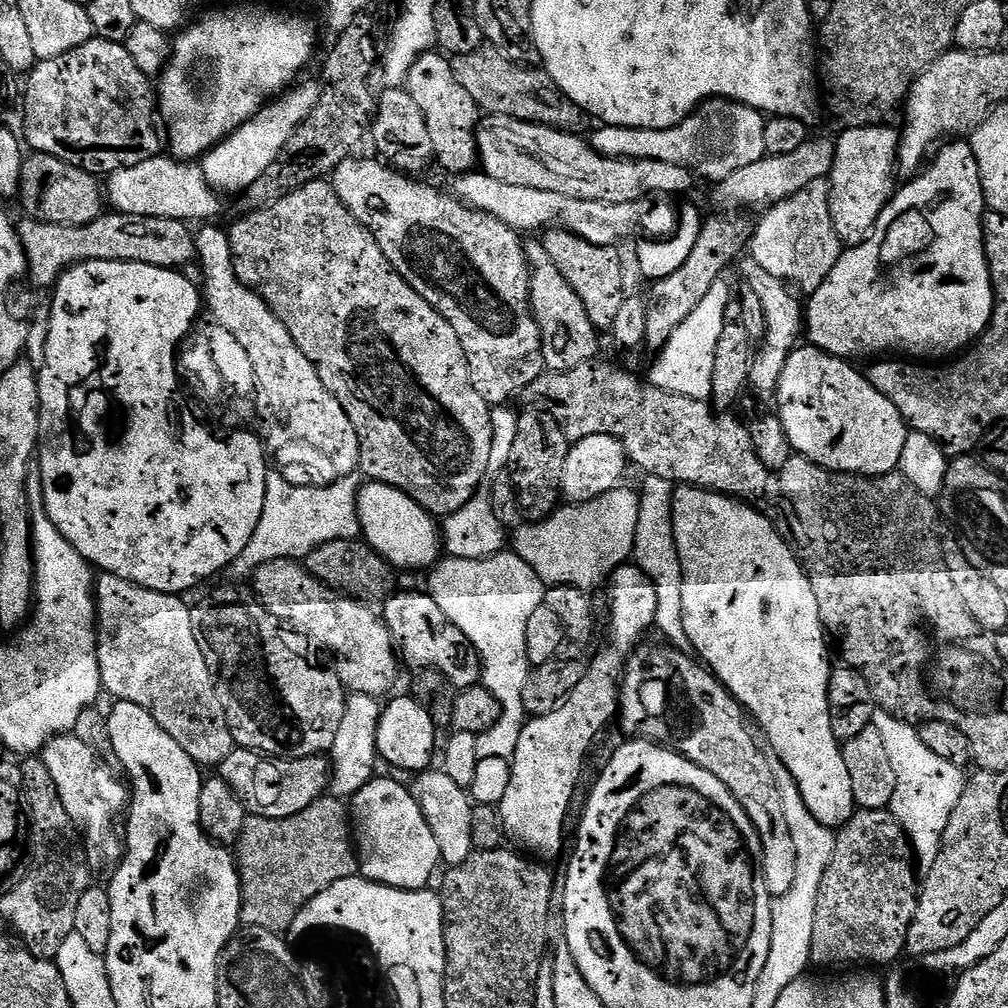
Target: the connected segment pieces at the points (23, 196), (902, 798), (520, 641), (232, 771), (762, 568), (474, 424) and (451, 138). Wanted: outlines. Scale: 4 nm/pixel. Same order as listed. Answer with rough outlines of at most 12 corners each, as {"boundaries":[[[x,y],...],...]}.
{"boundaries":[[[25,155],[25,217],[86,226],[106,212],[101,181],[62,158]],[[880,710],[892,817],[930,869],[965,773],[909,721]],[[512,550],[448,556],[427,591],[500,703],[480,758],[526,723],[526,626],[546,585]],[[239,746],[218,774],[249,816],[290,818],[326,795],[324,756]],[[672,494],[691,651],[806,810],[858,810],[818,598],[753,505]],[[327,179],[227,229],[360,439],[433,517],[490,475],[454,326]],[[423,52],[406,87],[451,174],[480,162],[482,113],[451,59]]]}

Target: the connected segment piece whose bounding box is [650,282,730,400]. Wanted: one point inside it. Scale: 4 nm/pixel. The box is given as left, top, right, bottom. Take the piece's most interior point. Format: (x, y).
(685, 366)

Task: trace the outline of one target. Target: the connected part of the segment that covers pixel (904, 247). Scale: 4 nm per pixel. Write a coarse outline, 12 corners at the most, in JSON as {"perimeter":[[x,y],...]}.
{"perimeter":[[948,142],[841,251],[811,347],[932,362],[992,320],[986,201]]}

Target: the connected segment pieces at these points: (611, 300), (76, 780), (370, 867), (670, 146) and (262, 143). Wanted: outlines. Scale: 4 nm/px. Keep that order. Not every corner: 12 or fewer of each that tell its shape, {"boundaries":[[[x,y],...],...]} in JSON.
{"boundaries":[[[563,230],[543,233],[558,274],[597,330],[625,295],[615,246]],[[74,734],[42,753],[93,869],[124,858],[96,781],[96,751]],[[411,787],[350,800],[359,875],[418,892],[442,861]],[[705,100],[681,124],[605,124],[592,148],[711,182],[766,155],[765,113]],[[293,87],[204,153],[206,182],[243,193],[320,101]]]}

